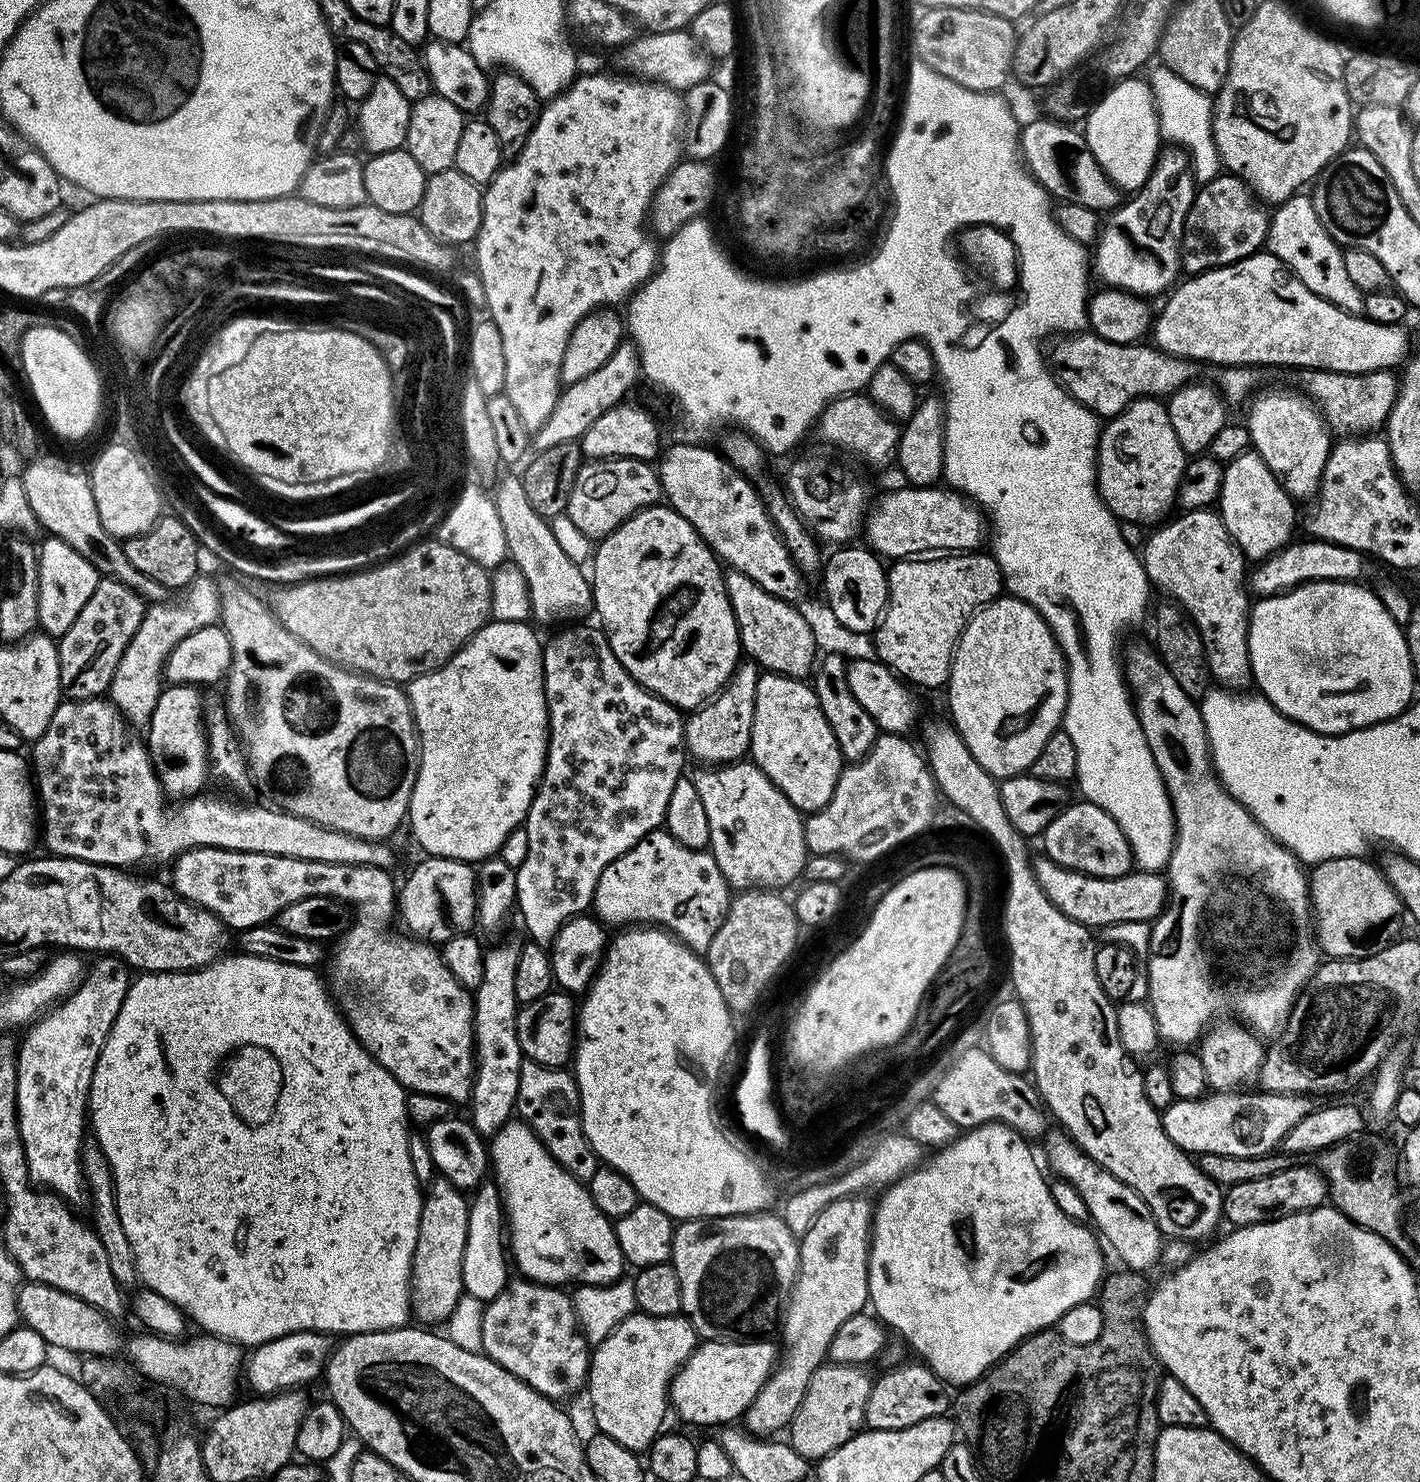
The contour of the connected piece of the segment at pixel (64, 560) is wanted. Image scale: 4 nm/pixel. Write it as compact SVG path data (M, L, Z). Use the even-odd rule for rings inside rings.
M49 535L47 539L38 548L39 627L47 635L59 638L66 634L66 630L70 630L70 626L74 626L74 618L82 614L82 606L86 606L102 577L90 561L74 550L74 546L62 542L57 536Z

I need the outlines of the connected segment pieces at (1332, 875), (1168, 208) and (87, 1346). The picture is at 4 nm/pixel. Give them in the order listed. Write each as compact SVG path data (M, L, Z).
M1364 856L1330 858L1310 872L1314 935L1328 958L1359 958L1373 947L1372 939L1402 912L1400 895L1383 871Z
M1165 147L1157 156L1148 181L1099 229L1094 241L1094 272L1100 275L1101 285L1145 298L1167 293L1177 283L1176 275L1182 272L1180 237L1197 191L1191 158L1180 148Z
M24 1282L18 1289L18 1305L19 1319L36 1331L49 1349L65 1348L68 1352L84 1352L82 1354L108 1358L120 1344L120 1336L112 1329L110 1320L96 1320L100 1309L70 1292L45 1284Z

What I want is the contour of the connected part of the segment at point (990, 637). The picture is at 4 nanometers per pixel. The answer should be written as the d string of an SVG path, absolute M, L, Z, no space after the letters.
M1011 594L1001 595L977 610L964 627L956 644L956 655L952 657L947 692L951 723L970 754L974 754L978 766L997 778L1027 773L1034 758L1042 754L1042 746L1046 746L1050 734L1058 731L1064 718L1068 701L1068 666L1064 662L1064 651L1038 610Z

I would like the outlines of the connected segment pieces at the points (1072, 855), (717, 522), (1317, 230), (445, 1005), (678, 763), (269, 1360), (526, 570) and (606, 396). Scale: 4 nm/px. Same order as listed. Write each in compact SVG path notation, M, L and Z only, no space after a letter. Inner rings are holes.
M1069 803L1063 810L1057 811L1047 824L1043 825L1043 851L1054 863L1061 864L1063 868L1072 868L1075 872L1085 872L1088 876L1114 878L1115 875L1110 872L1110 866L1096 866L1098 864L1096 858L1104 858L1104 860L1100 860L1102 864L1106 864L1106 862L1110 864L1110 858L1112 858L1118 866L1120 858L1124 858L1124 854L1120 854L1120 852L1124 852L1122 838L1126 838L1126 834L1120 829L1118 822L1114 822L1114 818L1110 818L1110 814L1103 812L1097 804L1079 803L1072 805Z
M672 444L667 448L668 445L659 457L658 471L660 491L672 509L682 514L682 518L686 518L690 526L694 526L694 530L704 539L705 544L725 565L728 563L729 569L746 574L755 584L762 586L762 590L778 598L789 602L799 601L800 587L806 583L805 577L796 563L788 557L784 539L772 525L772 519L768 516L768 509L764 507L757 485L725 460L715 447L712 449L703 448L700 444Z
M1297 194L1275 205L1268 222L1266 248L1314 294L1340 308L1356 310L1361 307L1362 293L1358 286L1354 286L1354 282L1350 282L1350 274L1346 274L1341 245L1330 238L1330 234L1326 234L1326 226L1318 222L1311 195Z
M192 848L176 857L171 868L170 884L177 894L215 914L229 929L243 930L255 924L267 924L279 917L286 906L311 896L331 896L351 906L354 919L344 935L335 941L336 949L333 952L331 949L327 964L328 976L340 995L339 1011L356 1035L356 1041L409 1093L421 1092L424 1096L441 1096L444 1100L467 1101L471 1097L476 1038L476 1027L472 1024L473 993L450 974L439 947L388 929L398 912L398 884L392 881L393 873L389 869L310 862L261 852L231 852L225 848Z
M568 626L565 632L560 632L557 636L552 636L543 645L542 651L544 653L544 693L546 694L546 702L548 703L548 756L544 759L544 773L540 776L540 782L536 785L536 793L532 799L532 805L528 811L528 818L522 825L522 842L528 847L526 858L523 859L520 868L516 869L516 903L515 907L520 908L520 916L524 919L524 928L528 931L527 939L535 942L541 946L551 945L555 936L558 934L560 927L566 923L569 919L581 914L587 913L589 909L593 907L592 899L596 893L596 887L598 886L598 878L602 878L602 870L606 870L606 866L610 866L610 862L614 862L622 854L626 854L634 845L636 845L642 838L646 838L646 834L657 831L663 825L664 815L666 814L666 806L670 802L670 794L674 791L674 782L678 782L682 779L682 773L680 772L684 768L684 760L686 761L686 749L684 747L684 722L685 717L682 715L681 709L675 708L670 702L666 702L662 698L658 698L652 692L647 692L640 685L634 677L628 673L628 671L622 666L622 662L618 662L618 658L614 658L614 650L610 650L610 642L607 636L599 627L593 626L593 628L580 628L584 626Z
M310 1331L288 1332L278 1339L257 1345L246 1364L246 1382L258 1396L269 1396L294 1390L296 1386L314 1381L324 1372L332 1350L325 1333Z
M519 475L499 477L498 483L495 485L494 499L496 502L496 513L502 522L502 530L506 534L506 542L508 543L508 556L511 563L525 576L526 586L529 590L529 602L531 604L531 615L536 615L544 624L556 624L559 620L568 620L564 622L580 622L587 612L593 611L592 602L592 585L589 577L584 576L581 565L575 564L570 558L566 558L562 546L558 546L558 538L554 538L552 533L552 525L545 517L539 516L534 510L534 506L530 506L529 500L526 498L526 490L524 489L523 479Z
M631 342L620 344L618 350L610 354L609 360L603 366L598 366L598 370L594 370L594 374L586 374L586 378L567 385L561 391L560 397L554 402L554 410L550 410L550 418L546 418L546 422L542 422L542 426L534 434L535 451L577 443L602 414L620 404L627 397L624 395L636 383L641 383L641 380L640 351Z

